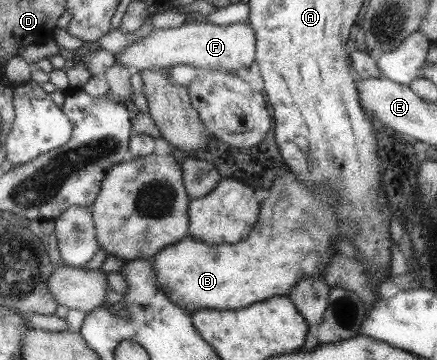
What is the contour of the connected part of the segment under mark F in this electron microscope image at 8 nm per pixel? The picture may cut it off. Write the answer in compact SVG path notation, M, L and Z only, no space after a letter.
M209 22L186 23L181 27L153 29L151 35L127 45L123 51L115 53L115 63L125 67L132 66L143 70L169 68L173 65L193 65L199 69L227 70L243 69L256 61L255 31L247 22L234 25L217 26Z

